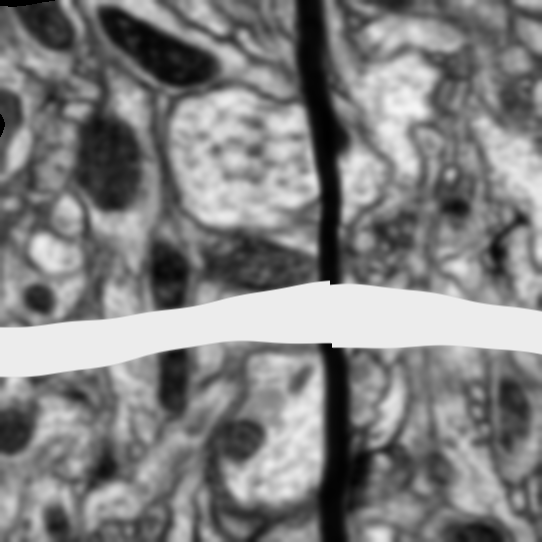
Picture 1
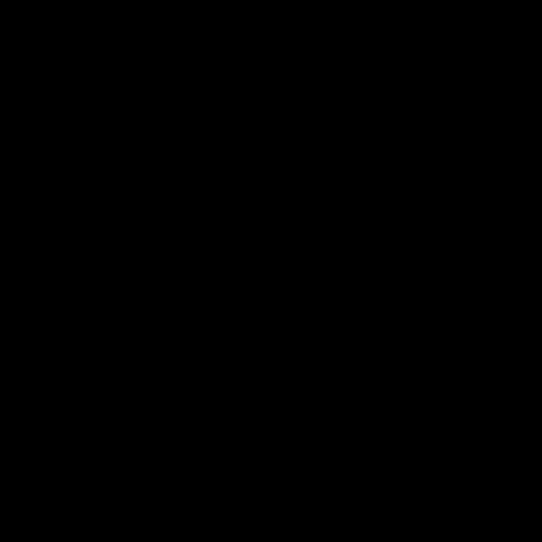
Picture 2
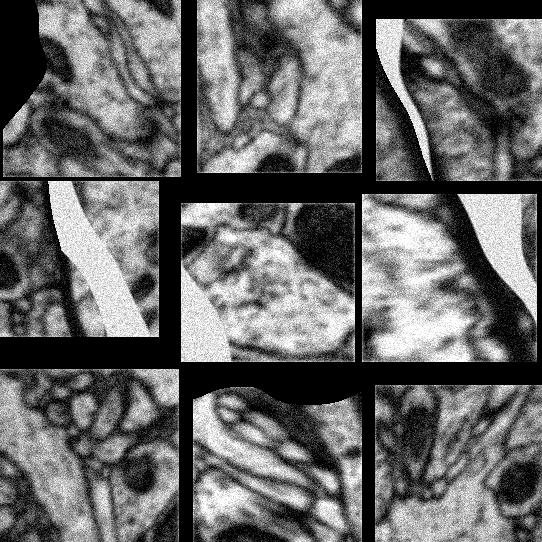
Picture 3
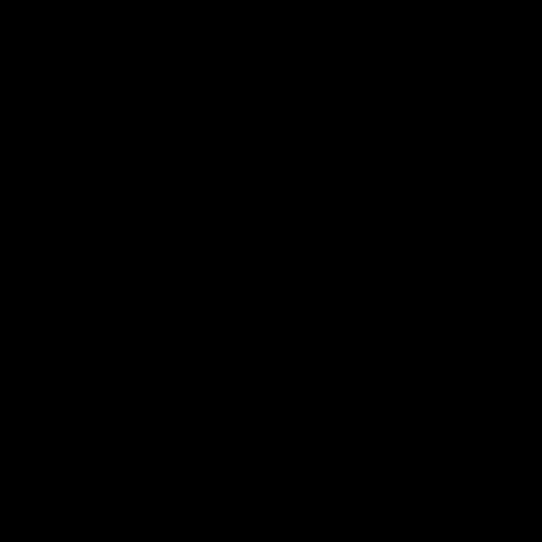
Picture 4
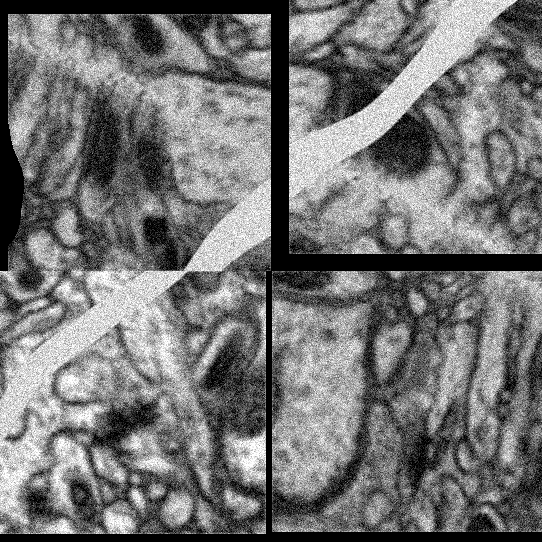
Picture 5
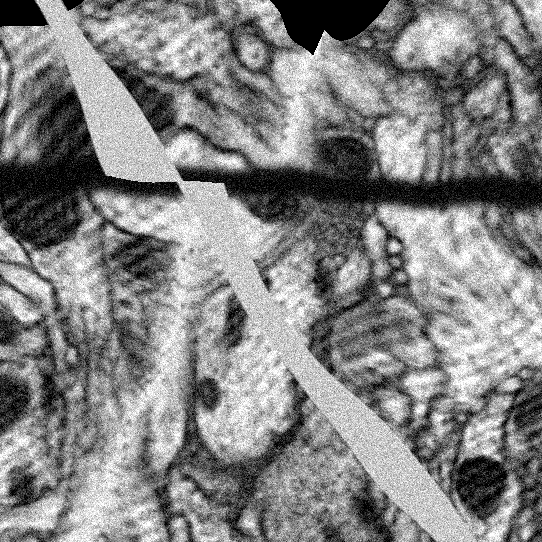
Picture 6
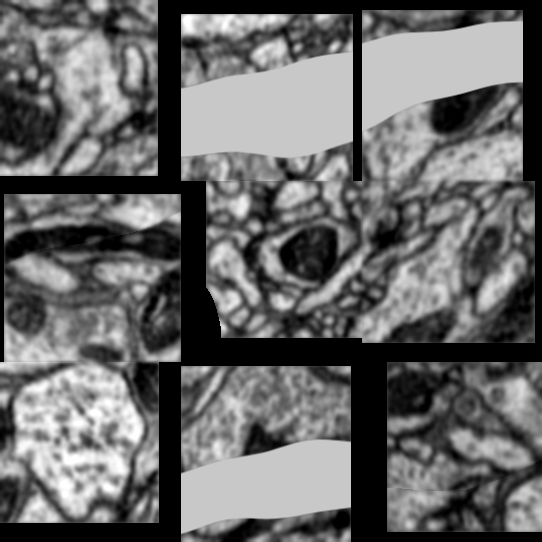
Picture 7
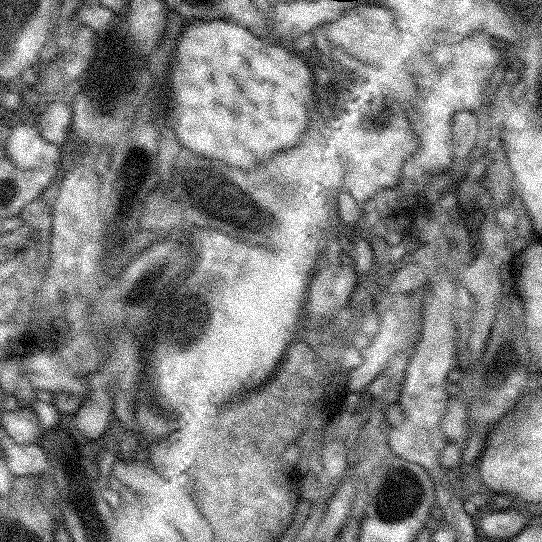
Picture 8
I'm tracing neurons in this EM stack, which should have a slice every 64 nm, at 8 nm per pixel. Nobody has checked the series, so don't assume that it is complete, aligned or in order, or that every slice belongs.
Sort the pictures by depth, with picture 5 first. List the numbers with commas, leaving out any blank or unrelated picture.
5, 8, 1, 7, 6, 3

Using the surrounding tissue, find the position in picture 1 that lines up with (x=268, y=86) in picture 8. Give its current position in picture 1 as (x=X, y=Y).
(x=296, y=142)

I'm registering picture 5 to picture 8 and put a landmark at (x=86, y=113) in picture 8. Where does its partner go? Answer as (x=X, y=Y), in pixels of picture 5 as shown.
(x=91, y=202)

